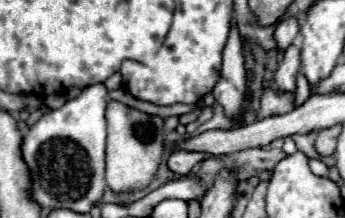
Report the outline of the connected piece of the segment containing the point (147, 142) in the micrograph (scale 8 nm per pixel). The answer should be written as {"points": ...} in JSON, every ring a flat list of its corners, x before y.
{"points":[[119,101,107,103,107,185,113,191,135,191,151,183,163,153,163,119,141,113]]}

